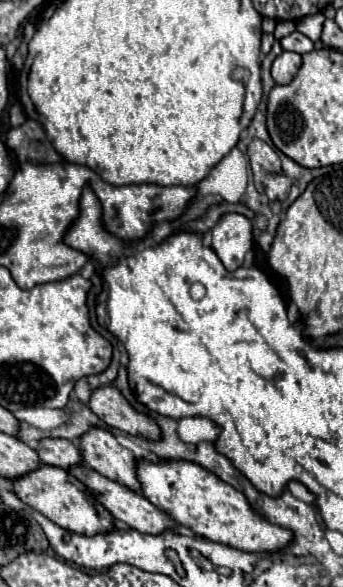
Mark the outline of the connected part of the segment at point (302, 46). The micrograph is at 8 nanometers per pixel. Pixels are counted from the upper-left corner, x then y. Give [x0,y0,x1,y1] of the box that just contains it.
[281,30,315,54]

